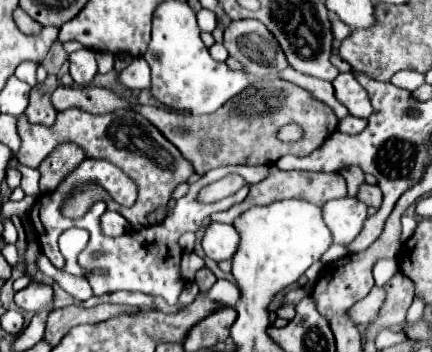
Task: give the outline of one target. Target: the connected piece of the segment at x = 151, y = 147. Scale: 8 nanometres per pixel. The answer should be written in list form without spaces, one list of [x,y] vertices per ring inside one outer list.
[[[70,108],[58,114],[56,124],[52,128],[46,128],[42,124],[30,124],[22,114],[18,118],[18,136],[22,140],[22,146],[18,150],[18,162],[26,166],[38,166],[60,142],[74,142],[84,148],[88,158],[104,158],[120,166],[138,184],[138,200],[130,208],[108,200],[108,196],[104,196],[104,202],[108,204],[108,210],[120,212],[130,222],[132,230],[150,226],[148,214],[160,206],[166,206],[172,198],[172,190],[194,174],[194,166],[178,152],[178,148],[168,142],[156,126],[152,126],[134,110],[114,110],[106,116],[92,116],[84,110]]]

